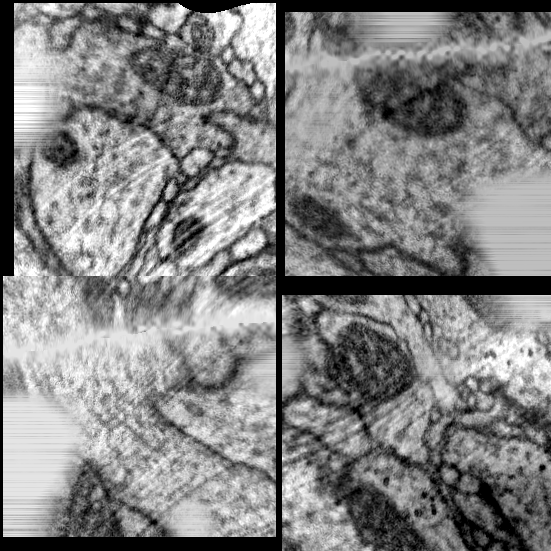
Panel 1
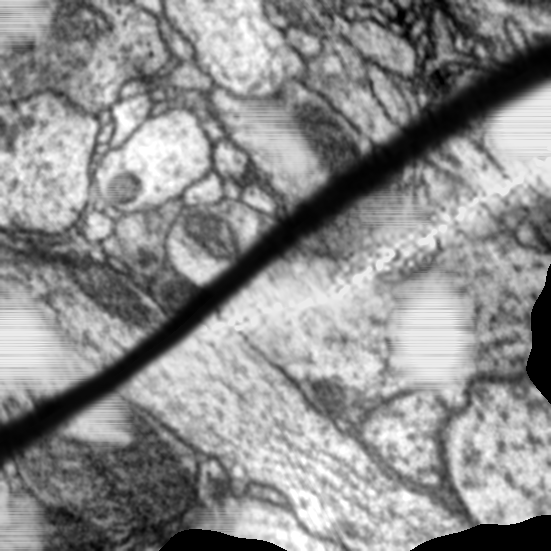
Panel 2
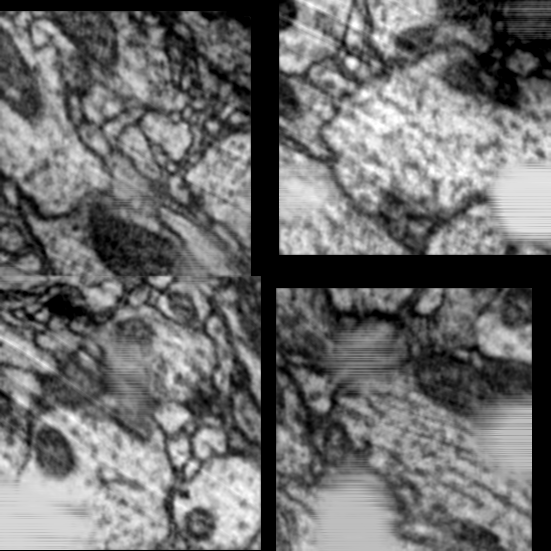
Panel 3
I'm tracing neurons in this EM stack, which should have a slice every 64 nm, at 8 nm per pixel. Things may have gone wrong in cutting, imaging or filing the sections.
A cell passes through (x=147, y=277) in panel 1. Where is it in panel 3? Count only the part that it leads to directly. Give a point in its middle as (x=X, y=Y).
(x=430, y=298)

